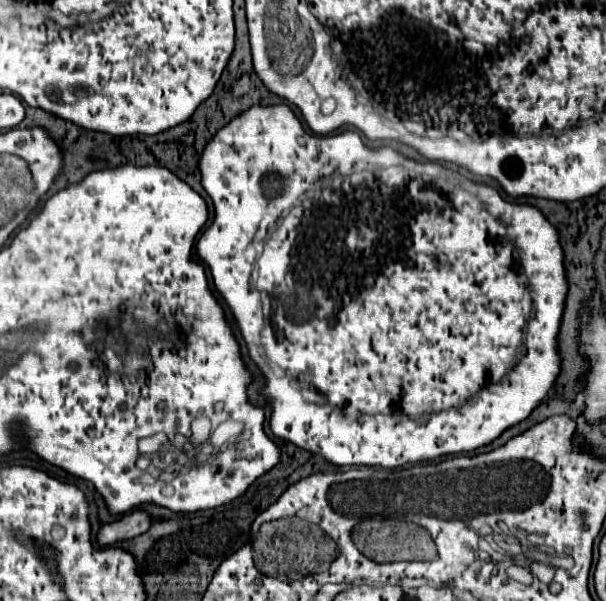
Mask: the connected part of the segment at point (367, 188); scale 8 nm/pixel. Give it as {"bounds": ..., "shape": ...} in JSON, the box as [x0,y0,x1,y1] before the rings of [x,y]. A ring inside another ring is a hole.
{"bounds":[197,105,567,469],"shape":[[[255,105],[255,107],[251,107],[251,109],[249,109],[249,111],[245,111],[245,113],[241,113],[241,115],[239,115],[239,117],[237,117],[237,119],[233,119],[233,121],[231,121],[231,123],[229,123],[229,125],[225,125],[225,127],[223,127],[223,129],[221,129],[221,131],[217,131],[217,135],[215,135],[215,137],[213,137],[213,141],[209,141],[209,145],[207,145],[207,147],[205,147],[205,151],[203,151],[203,155],[201,155],[201,161],[199,161],[199,165],[201,165],[201,183],[203,183],[203,187],[205,187],[205,191],[207,191],[207,193],[209,193],[209,197],[211,197],[211,199],[213,199],[213,205],[215,205],[215,219],[213,219],[213,223],[211,223],[211,227],[209,227],[209,229],[205,229],[205,231],[203,231],[203,235],[201,235],[201,237],[199,237],[199,241],[197,241],[197,255],[199,255],[199,259],[201,259],[201,261],[203,261],[203,263],[207,263],[207,265],[209,265],[209,269],[211,269],[211,273],[213,273],[213,283],[215,283],[215,287],[217,287],[217,291],[219,291],[219,293],[221,293],[221,295],[223,295],[223,297],[225,297],[225,301],[227,301],[227,305],[229,305],[229,307],[231,307],[231,311],[233,311],[233,315],[235,315],[235,319],[237,319],[237,323],[239,323],[239,327],[241,327],[241,335],[243,335],[243,339],[245,339],[245,341],[247,341],[247,347],[249,347],[249,355],[251,355],[251,359],[253,359],[253,361],[255,361],[255,363],[257,363],[257,365],[259,365],[259,367],[261,367],[261,373],[262,373],[262,375],[263,375],[263,378],[264,378],[264,379],[265,379],[265,383],[267,383],[267,385],[265,385],[265,387],[263,387],[263,389],[261,389],[261,391],[263,391],[263,393],[265,393],[265,395],[267,395],[267,397],[269,397],[269,399],[271,399],[271,407],[273,407],[273,411],[271,411],[271,431],[273,431],[273,433],[275,433],[275,435],[277,435],[277,437],[281,437],[281,439],[287,439],[287,441],[291,441],[291,443],[295,443],[295,445],[297,445],[297,447],[301,447],[301,449],[307,449],[307,451],[313,451],[313,453],[319,453],[319,455],[323,455],[323,457],[325,457],[325,459],[327,459],[327,461],[331,461],[331,463],[335,463],[335,465],[367,465],[367,467],[383,467],[383,469],[395,469],[395,467],[401,467],[401,465],[407,465],[407,463],[421,463],[421,461],[425,461],[425,459],[427,459],[427,461],[433,461],[433,459],[439,459],[439,457],[441,457],[441,455],[449,455],[449,453],[465,453],[465,451],[473,451],[473,449],[477,449],[477,447],[483,447],[483,445],[487,445],[487,443],[491,443],[491,441],[493,441],[493,439],[497,439],[497,437],[499,437],[499,435],[501,435],[501,433],[503,433],[503,431],[505,431],[505,429],[507,429],[507,427],[511,427],[511,425],[515,425],[515,423],[519,423],[519,421],[523,421],[523,419],[525,419],[525,417],[527,417],[527,415],[529,415],[529,413],[531,413],[531,411],[533,411],[533,409],[535,409],[535,407],[537,407],[537,405],[539,405],[539,403],[541,403],[541,401],[543,401],[543,399],[545,399],[545,397],[547,397],[547,393],[549,393],[549,391],[551,391],[551,387],[553,387],[553,383],[555,383],[555,377],[557,377],[557,373],[559,373],[559,359],[557,359],[557,333],[559,333],[559,323],[561,323],[561,315],[563,315],[563,305],[565,305],[565,295],[567,295],[567,277],[565,277],[565,267],[563,267],[563,251],[561,251],[561,245],[559,245],[559,235],[557,235],[557,229],[555,229],[555,227],[553,227],[553,225],[551,225],[551,223],[549,223],[549,221],[547,221],[547,219],[545,219],[545,217],[543,217],[543,213],[541,213],[541,211],[539,211],[539,209],[535,209],[535,207],[531,207],[531,205],[517,205],[517,203],[509,203],[509,201],[505,201],[505,199],[501,199],[501,195],[499,195],[499,191],[497,191],[497,189],[493,189],[493,187],[489,187],[489,185],[475,185],[475,183],[473,183],[473,181],[467,181],[467,179],[461,179],[461,175],[453,175],[453,177],[451,177],[451,179],[453,179],[453,181],[455,181],[455,183],[461,183],[461,187],[465,187],[465,189],[467,189],[467,191],[473,191],[473,193],[475,193],[475,195],[481,195],[481,201],[483,201],[483,203],[485,203],[485,205],[483,205],[483,209],[481,209],[481,201],[479,201],[479,199],[477,199],[477,197],[475,197],[475,195],[471,195],[471,193],[467,193],[467,195],[461,195],[461,191],[459,191],[459,195],[457,195],[457,203],[447,203],[447,201],[445,201],[445,197],[443,197],[443,193],[441,193],[441,191],[439,191],[439,189],[433,189],[433,187],[429,187],[429,185],[427,185],[427,181],[429,181],[429,177],[427,177],[427,175],[423,175],[423,189],[417,189],[417,191],[411,191],[411,189],[409,189],[409,185],[407,185],[407,183],[409,183],[409,176],[413,176],[413,173],[414,173],[414,171],[415,171],[415,172],[417,172],[417,171],[418,171],[418,170],[419,170],[419,172],[420,172],[420,170],[421,170],[421,173],[422,173],[422,166],[420,166],[420,165],[421,165],[421,164],[424,164],[424,163],[426,163],[426,162],[423,162],[423,161],[422,161],[422,160],[416,160],[416,159],[414,159],[414,160],[413,160],[413,159],[405,159],[405,157],[403,157],[403,155],[402,155],[402,154],[401,154],[401,153],[400,153],[400,152],[398,152],[398,151],[396,151],[396,150],[394,150],[394,149],[393,149],[393,148],[391,148],[391,147],[383,147],[383,149],[377,149],[377,151],[371,151],[371,149],[367,149],[367,147],[365,147],[365,145],[363,145],[363,141],[361,141],[361,136],[360,136],[360,134],[359,134],[359,133],[358,133],[358,132],[356,132],[356,131],[354,131],[354,130],[351,130],[351,129],[346,129],[346,130],[343,130],[343,133],[337,133],[337,135],[325,135],[325,137],[319,137],[319,135],[311,135],[311,133],[307,133],[307,131],[305,131],[305,129],[303,129],[303,127],[301,127],[301,123],[299,123],[299,119],[297,119],[297,117],[295,117],[295,113],[293,113],[293,111],[291,111],[291,109],[289,109],[289,107],[287,107],[287,105],[275,105],[275,107],[257,107],[257,105]],[[431,207],[437,207],[437,209],[439,209],[439,211],[441,211],[441,215],[443,215],[443,213],[451,213],[451,221],[449,221],[449,223],[447,223],[447,225],[445,225],[445,223],[441,223],[441,221],[439,221],[439,223],[437,223],[437,221],[433,221],[433,219],[429,219],[429,217],[427,217],[427,215],[431,215],[431,213],[429,213],[429,209],[431,209]],[[499,219],[501,219],[501,220],[502,220],[502,221],[503,221],[503,222],[504,222],[504,223],[505,223],[505,225],[507,225],[507,227],[509,227],[509,235],[513,235],[513,243],[517,243],[517,251],[521,251],[521,267],[523,267],[523,271],[525,271],[525,275],[527,275],[527,279],[529,279],[529,287],[531,287],[531,289],[530,289],[530,293],[531,293],[531,295],[532,295],[532,299],[533,299],[533,315],[531,315],[531,317],[529,317],[529,323],[525,323],[525,321],[527,321],[527,315],[529,315],[529,313],[531,313],[531,295],[529,295],[529,291],[527,291],[527,279],[525,279],[525,275],[523,275],[523,273],[521,273],[521,271],[519,271],[519,267],[517,267],[517,263],[515,263],[515,259],[513,259],[513,243],[511,243],[511,241],[509,241],[509,239],[507,239],[507,235],[505,235],[505,225],[503,225],[503,223],[501,223],[501,221],[499,221]],[[280,221],[281,221],[281,222],[282,222],[282,221],[283,221],[283,227],[281,227],[281,231],[285,231],[285,233],[283,233],[283,234],[280,234],[280,235],[278,235],[278,234],[277,234],[277,231],[278,231],[278,230],[279,230],[279,228],[280,228],[280,227],[279,227],[279,226],[280,226],[280,224],[279,224],[279,222],[280,222]],[[255,231],[256,231],[256,233],[257,233],[257,234],[260,234],[260,236],[261,236],[261,234],[263,234],[263,237],[265,237],[265,233],[266,233],[266,237],[265,237],[265,240],[266,240],[266,251],[265,251],[265,252],[257,252],[257,251],[256,251],[256,250],[255,250],[255,248],[254,248],[254,244],[253,244],[253,243],[254,243],[254,242],[253,242],[253,240],[251,240],[251,239],[253,239],[253,236],[254,236],[254,235],[255,235]],[[253,278],[256,278],[256,281],[255,281],[255,283],[254,283],[254,285],[253,285],[253,287],[254,287],[254,288],[253,288],[253,289],[251,289],[251,287],[250,287],[250,281],[251,281],[251,280],[252,280],[252,279],[253,279]],[[523,327],[525,327],[525,355],[523,355],[523,357],[521,357],[521,359],[519,359],[519,357],[517,357],[517,355],[519,355],[519,349],[521,349],[521,335],[523,335]]]}

